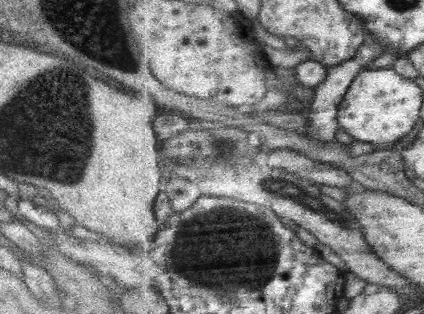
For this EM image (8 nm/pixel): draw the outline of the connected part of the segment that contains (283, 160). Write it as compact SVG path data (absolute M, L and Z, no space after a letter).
M289 148L276 149L265 160L271 167L287 170L296 174L298 178L312 180L318 185L331 185L347 189L349 185L356 183L349 171L335 167L333 163L325 163L307 157Z

